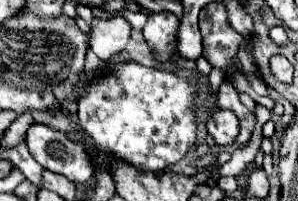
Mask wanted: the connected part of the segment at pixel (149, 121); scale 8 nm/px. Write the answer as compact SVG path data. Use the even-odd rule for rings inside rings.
M136 61L120 63L120 67L112 69L112 75L108 75L108 79L100 79L100 83L92 87L92 91L84 91L84 95L80 95L78 125L92 137L94 145L104 155L114 155L118 159L124 159L140 167L142 171L160 173L166 167L178 163L194 145L196 121L194 121L192 101L194 101L194 89L198 85L200 83L196 77L194 81L190 81L184 75L150 69Z

